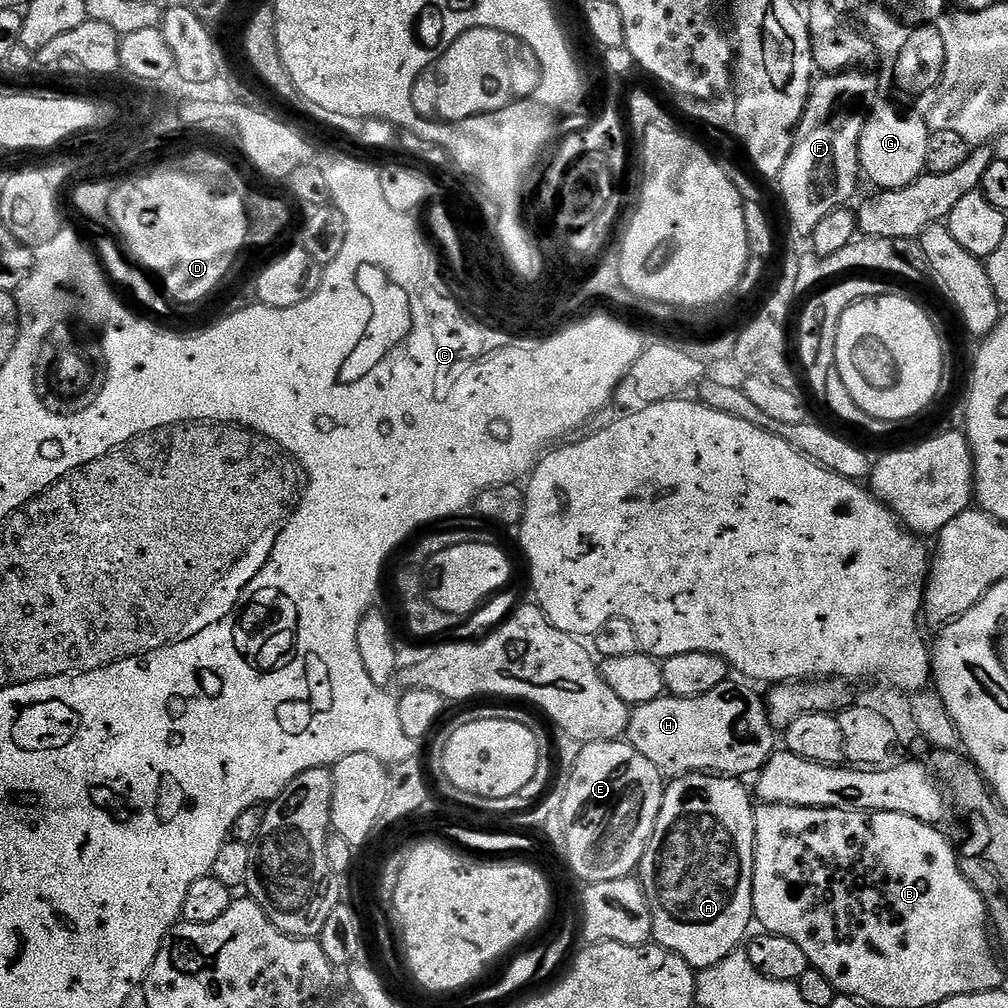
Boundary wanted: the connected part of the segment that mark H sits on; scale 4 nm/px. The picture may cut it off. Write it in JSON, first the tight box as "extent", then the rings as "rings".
{"extent":[627,682,778,778],"rings":[[[725,682],[714,686],[714,690],[704,696],[682,698],[665,694],[654,702],[635,705],[628,721],[627,743],[634,745],[638,754],[642,754],[642,758],[650,758],[650,762],[654,762],[668,778],[689,774],[719,774],[745,778],[744,776],[751,777],[759,773],[764,763],[772,757],[778,744],[778,736],[768,718],[768,710],[762,696],[743,688],[740,684],[732,683]]]}

